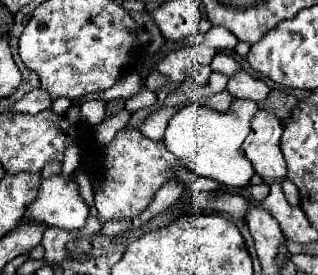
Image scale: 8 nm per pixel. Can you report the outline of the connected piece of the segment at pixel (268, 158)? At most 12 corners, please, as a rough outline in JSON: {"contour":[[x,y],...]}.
{"contour":[[259,109],[243,151],[269,185],[287,177],[283,127]]}

